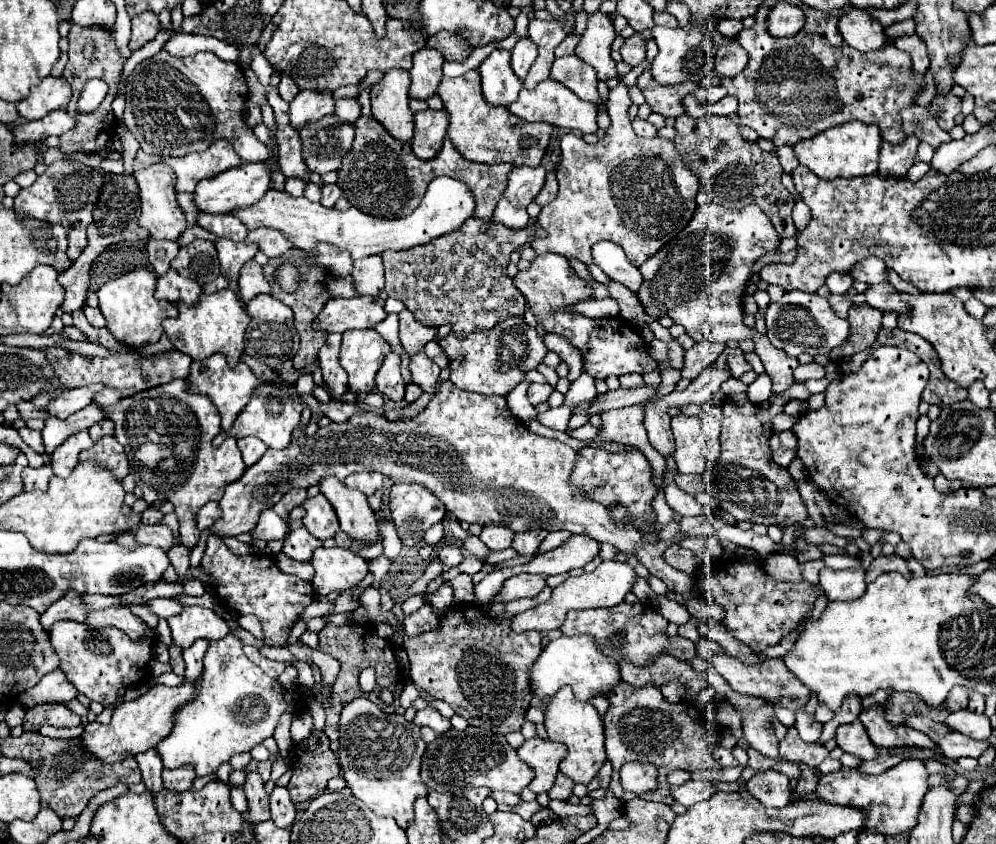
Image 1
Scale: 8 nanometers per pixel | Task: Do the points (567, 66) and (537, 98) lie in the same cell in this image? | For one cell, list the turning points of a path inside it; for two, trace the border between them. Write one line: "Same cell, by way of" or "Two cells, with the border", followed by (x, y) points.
Two cells, with the border (550, 78), (565, 85), (580, 99), (597, 104)

